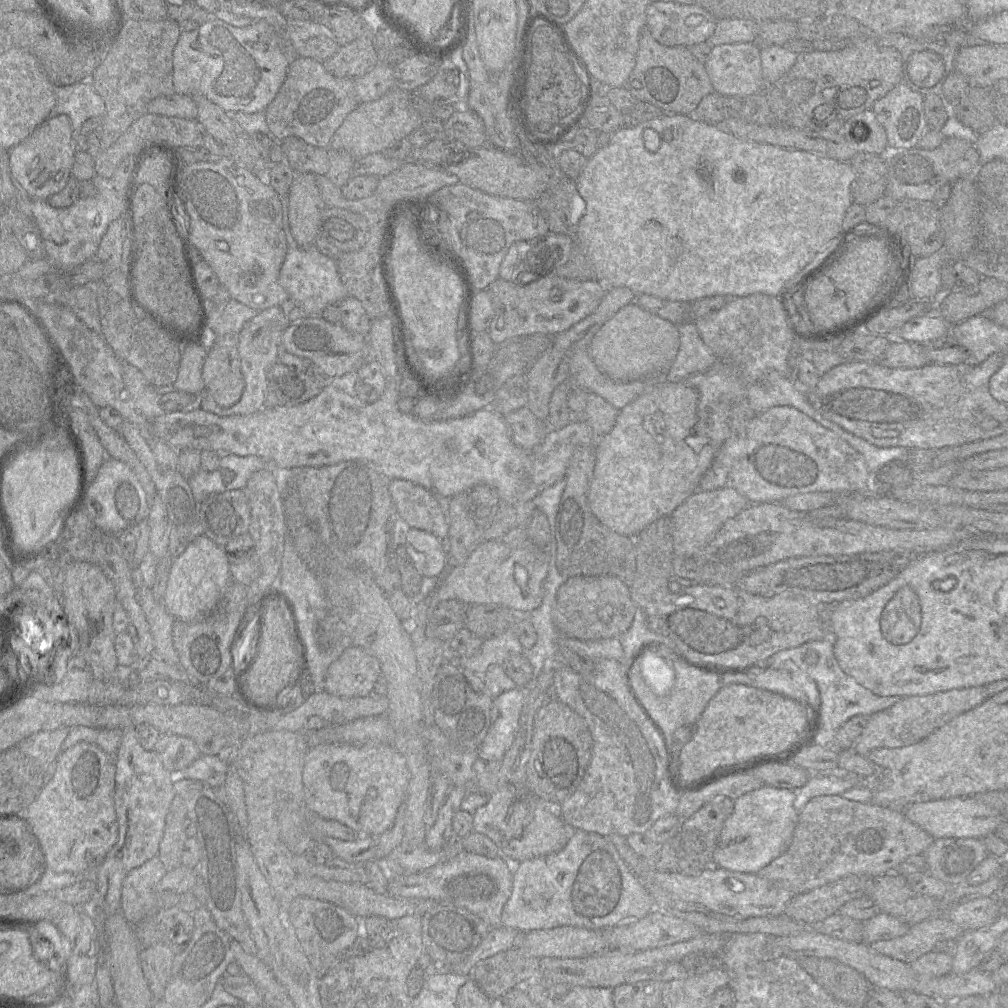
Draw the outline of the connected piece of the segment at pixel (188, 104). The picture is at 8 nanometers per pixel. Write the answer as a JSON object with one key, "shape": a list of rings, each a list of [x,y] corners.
{"shape":[[[177,93],[152,99],[146,110],[151,114],[185,119],[197,119],[198,115],[198,107],[192,96]]]}

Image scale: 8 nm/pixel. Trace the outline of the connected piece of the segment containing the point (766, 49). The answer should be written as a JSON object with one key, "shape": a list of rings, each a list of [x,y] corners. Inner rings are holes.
{"shape":[[[764,46],[760,49],[762,75],[766,84],[783,76],[796,62],[798,54],[783,46]]]}

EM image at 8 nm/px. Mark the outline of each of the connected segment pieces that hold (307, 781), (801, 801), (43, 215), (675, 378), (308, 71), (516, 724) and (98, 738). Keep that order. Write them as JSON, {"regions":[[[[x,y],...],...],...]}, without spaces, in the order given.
{"regions":[[[[330,743],[309,748],[305,757],[302,779],[303,808],[308,814],[338,821],[360,836],[379,837],[395,821],[399,807],[404,801],[410,772],[405,758],[391,744]]],[[[811,774],[808,782],[793,790],[795,794],[794,809],[799,814],[813,798],[826,795],[841,795],[855,786],[860,786],[862,776],[839,774]]],[[[96,174],[91,181],[97,189],[97,194],[93,197],[79,198],[66,208],[53,207],[47,199],[31,199],[32,218],[44,242],[45,258],[61,272],[71,271],[94,258],[109,224],[126,215],[123,195],[119,195],[114,189],[112,178]]],[[[693,321],[678,325],[680,346],[666,374],[668,382],[679,382],[686,377],[708,370],[718,358],[704,343]]],[[[298,56],[290,62],[283,84],[264,113],[270,133],[278,142],[295,136],[312,146],[328,148],[335,131],[357,105],[354,79],[335,77],[324,69],[322,62]]],[[[519,687],[494,698],[492,723],[478,748],[479,758],[486,762],[503,759],[521,726],[521,714],[525,704],[525,689]]],[[[87,726],[71,727],[61,751],[66,751],[79,742],[96,744],[109,755],[116,755],[123,736],[123,729],[101,729]]]]}

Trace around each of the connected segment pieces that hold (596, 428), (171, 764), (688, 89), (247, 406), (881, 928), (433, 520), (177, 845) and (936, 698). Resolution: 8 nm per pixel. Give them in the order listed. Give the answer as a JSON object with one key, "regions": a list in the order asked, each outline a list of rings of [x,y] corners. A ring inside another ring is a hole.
{"regions":[[[[588,393],[586,408],[582,414],[582,418],[576,419],[585,420],[585,422],[591,426],[596,436],[601,437],[605,434],[608,434],[612,430],[616,422],[617,415],[618,410],[613,405],[608,403],[604,398],[594,393]]],[[[162,734],[154,751],[160,755],[163,766],[169,772],[188,768],[201,755],[192,739],[172,734]]],[[[644,27],[639,36],[635,66],[622,86],[639,102],[648,102],[666,114],[692,116],[700,101],[714,92],[705,65],[691,53],[690,47],[667,47],[657,42]]],[[[280,306],[258,312],[254,318],[247,321],[238,335],[240,368],[245,383],[240,400],[230,408],[222,408],[215,402],[211,394],[204,390],[201,394],[195,395],[197,396],[195,407],[220,417],[246,416],[262,410],[268,392],[267,372],[277,362],[281,338],[289,325],[290,322]]],[[[879,913],[875,917],[862,923],[862,943],[867,945],[901,937],[908,932],[910,927],[910,925],[900,919],[884,913]]],[[[391,479],[389,491],[399,517],[410,528],[429,532],[446,543],[448,518],[435,495],[418,484],[402,479]]],[[[176,795],[166,817],[164,836],[158,852],[158,857],[167,872],[182,866],[182,851],[184,843],[188,839],[184,829],[186,819],[185,803],[180,796]]],[[[984,686],[904,697],[892,706],[869,716],[865,728],[854,741],[852,750],[862,756],[867,756],[875,749],[901,748],[915,744],[958,715],[977,707],[987,698],[988,693]]]]}

